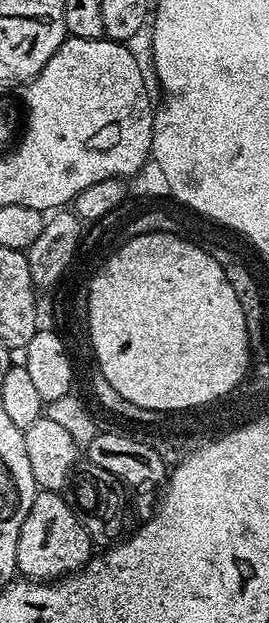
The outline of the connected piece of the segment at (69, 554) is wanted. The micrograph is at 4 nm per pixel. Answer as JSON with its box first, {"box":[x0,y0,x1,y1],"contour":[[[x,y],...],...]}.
{"box":[16,491,94,581],"contour":[[[47,491],[37,492],[34,503],[30,503],[30,515],[26,515],[26,523],[22,523],[22,531],[18,535],[18,559],[16,567],[19,576],[33,581],[59,581],[69,573],[77,573],[84,568],[84,564],[94,555],[92,536],[82,527],[76,518],[76,511],[67,500],[63,501],[60,493]]]}

